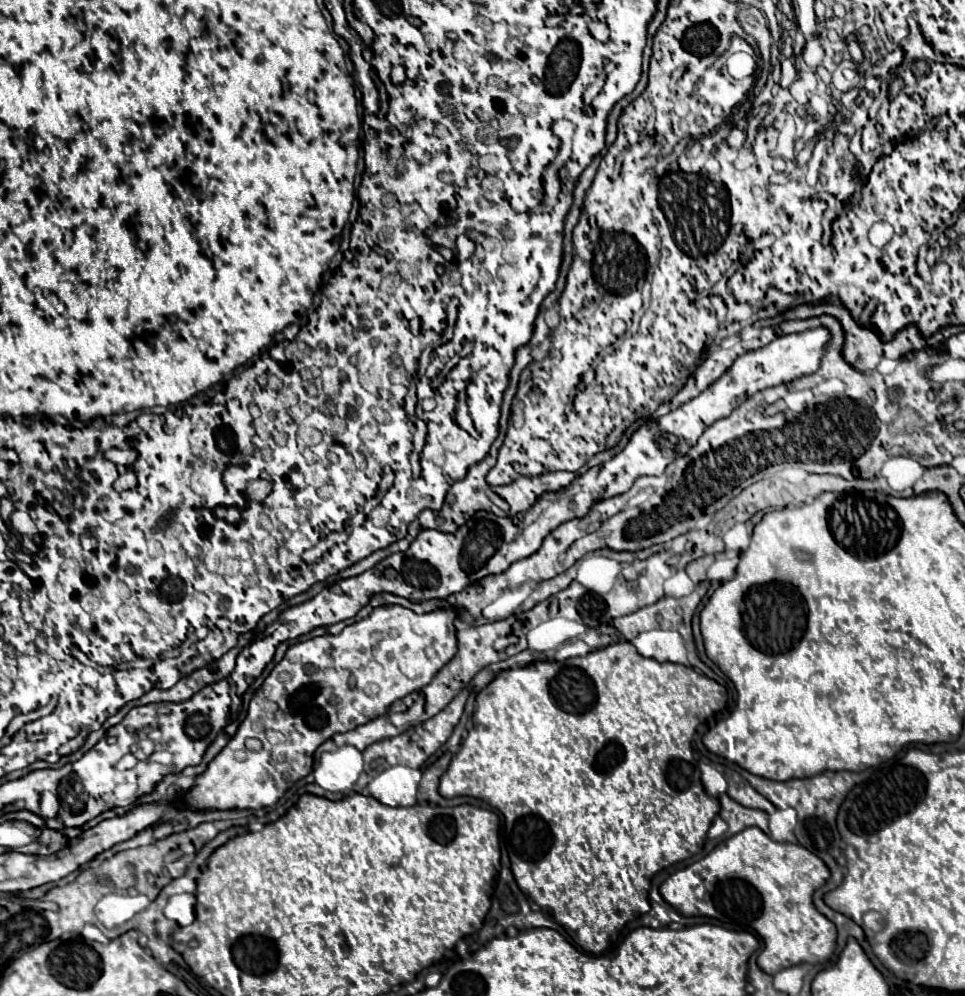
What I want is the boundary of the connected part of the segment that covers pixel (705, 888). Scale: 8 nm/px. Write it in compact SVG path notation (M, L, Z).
M747 828L739 834L723 840L709 852L705 858L693 862L691 866L671 874L659 888L665 902L669 902L677 912L683 916L709 916L717 918L727 928L733 924L741 924L739 928L755 928L755 932L763 938L765 948L757 958L757 964L767 974L777 974L795 964L823 964L835 950L837 928L831 920L827 920L815 906L813 906L813 892L825 884L829 878L829 868L821 858L799 844L789 842L773 842L763 830Z

